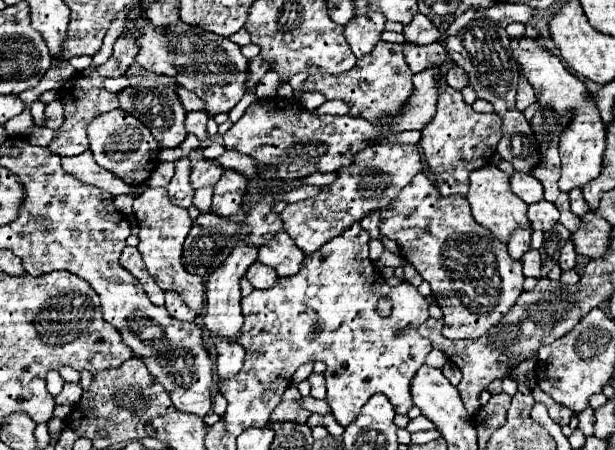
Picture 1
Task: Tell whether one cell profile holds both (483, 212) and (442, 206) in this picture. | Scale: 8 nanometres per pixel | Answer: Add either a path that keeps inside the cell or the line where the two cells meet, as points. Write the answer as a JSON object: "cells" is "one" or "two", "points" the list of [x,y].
{"cells":"two","points":[[465,197],[470,203],[475,221],[489,229],[499,241],[507,244]]}

